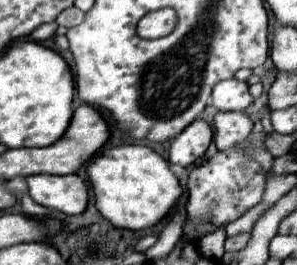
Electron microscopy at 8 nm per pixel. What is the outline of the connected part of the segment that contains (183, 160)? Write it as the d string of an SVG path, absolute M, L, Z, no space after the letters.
M195 120L171 142L169 162L179 164L183 168L191 166L195 160L199 160L207 152L211 138L213 138L211 126L203 120Z

